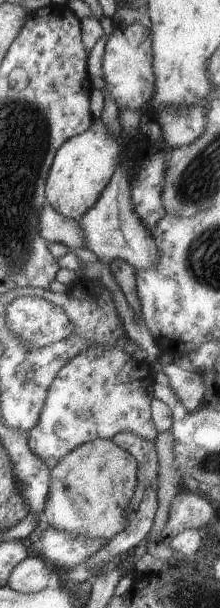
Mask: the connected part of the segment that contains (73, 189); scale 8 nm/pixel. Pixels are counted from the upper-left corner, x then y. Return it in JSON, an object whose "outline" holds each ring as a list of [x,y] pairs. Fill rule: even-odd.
{"outline":[[[102,117],[93,119],[92,126],[87,131],[68,139],[57,150],[45,184],[46,203],[63,217],[74,219],[76,222],[80,220],[95,205],[100,193],[107,187],[119,161],[121,146],[121,139],[117,139],[108,130]]]}

